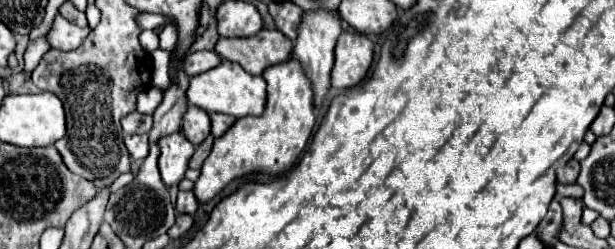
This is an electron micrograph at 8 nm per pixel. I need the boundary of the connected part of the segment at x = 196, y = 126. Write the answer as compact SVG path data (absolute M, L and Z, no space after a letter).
M187 106L187 112L183 114L181 132L189 142L193 142L193 146L201 144L211 132L209 114L197 106Z

